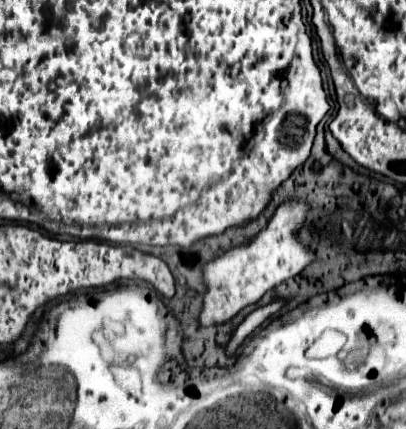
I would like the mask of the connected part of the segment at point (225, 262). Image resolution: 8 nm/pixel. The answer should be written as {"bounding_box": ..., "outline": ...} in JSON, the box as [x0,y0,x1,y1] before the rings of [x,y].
{"bounding_box":[200,201,314,327],"outline":[[[288,201],[286,205],[280,205],[272,221],[268,223],[268,227],[264,227],[256,239],[240,247],[234,247],[228,253],[206,263],[204,283],[208,291],[204,295],[204,309],[200,313],[202,325],[208,327],[214,323],[226,323],[240,309],[244,309],[246,305],[258,303],[266,291],[274,289],[276,285],[280,285],[282,281],[290,277],[296,277],[298,273],[304,271],[306,265],[314,261],[314,255],[310,253],[310,249],[308,247],[304,249],[294,237],[294,233],[302,227],[308,211],[310,209],[306,205],[296,201]]]}

